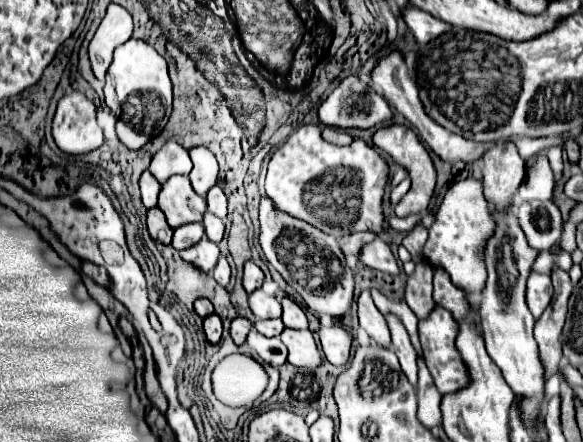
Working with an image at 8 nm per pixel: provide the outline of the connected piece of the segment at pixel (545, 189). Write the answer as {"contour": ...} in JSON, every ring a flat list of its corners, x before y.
{"contour":[[548,148,534,154,534,162,528,168,528,174,518,190,518,202,530,202,530,200,550,200,552,196,552,170,548,166]]}

